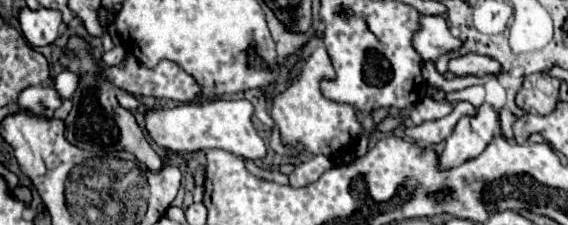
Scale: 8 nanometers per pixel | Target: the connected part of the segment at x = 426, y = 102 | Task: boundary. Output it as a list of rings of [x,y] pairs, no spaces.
[[[424,97],[420,103],[416,103],[410,111],[410,121],[412,123],[424,123],[424,121],[430,121],[430,119],[440,119],[444,115],[448,115],[452,111],[450,103],[448,101],[434,101],[430,97]]]

